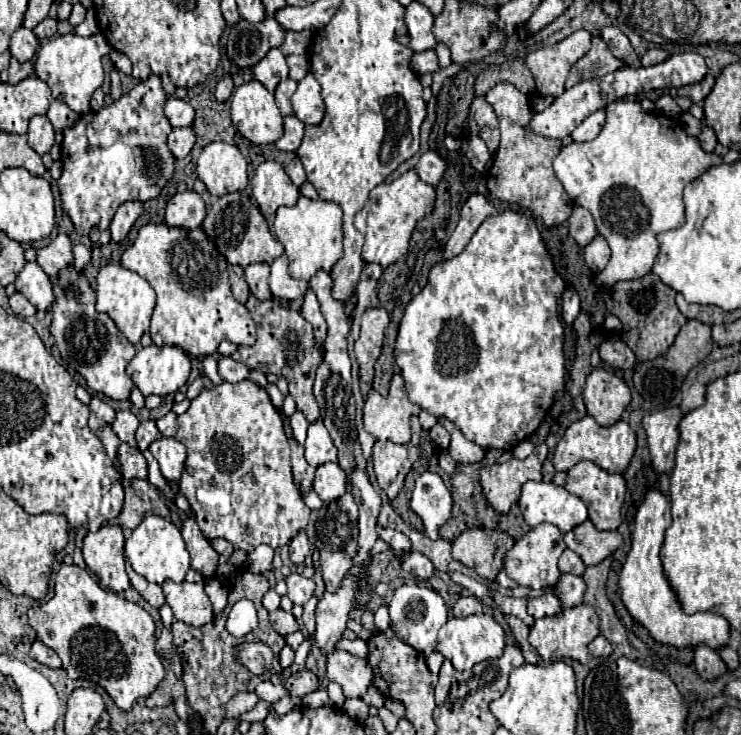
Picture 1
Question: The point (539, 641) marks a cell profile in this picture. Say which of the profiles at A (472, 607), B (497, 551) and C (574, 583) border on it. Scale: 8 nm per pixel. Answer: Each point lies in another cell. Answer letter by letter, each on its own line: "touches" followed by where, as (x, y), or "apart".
A: apart
B: apart
C: touches (573, 606)

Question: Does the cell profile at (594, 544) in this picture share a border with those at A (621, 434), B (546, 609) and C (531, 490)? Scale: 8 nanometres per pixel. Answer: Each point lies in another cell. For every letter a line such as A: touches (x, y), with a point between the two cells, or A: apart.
A: apart
B: apart
C: touches (575, 526)

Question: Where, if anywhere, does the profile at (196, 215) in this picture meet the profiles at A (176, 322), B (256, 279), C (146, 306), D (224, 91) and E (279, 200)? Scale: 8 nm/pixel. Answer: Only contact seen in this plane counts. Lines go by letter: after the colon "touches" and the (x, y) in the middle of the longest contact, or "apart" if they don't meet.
A: touches (181, 227)
B: apart
C: apart
D: apart
E: apart

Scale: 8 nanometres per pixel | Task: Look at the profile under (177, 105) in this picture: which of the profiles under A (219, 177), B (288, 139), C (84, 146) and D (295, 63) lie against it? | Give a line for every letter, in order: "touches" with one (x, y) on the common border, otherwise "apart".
A: apart
B: apart
C: touches (165, 114)
D: apart

